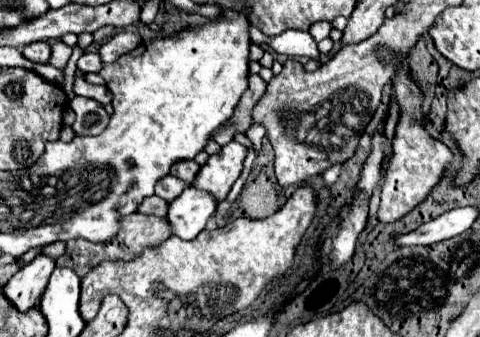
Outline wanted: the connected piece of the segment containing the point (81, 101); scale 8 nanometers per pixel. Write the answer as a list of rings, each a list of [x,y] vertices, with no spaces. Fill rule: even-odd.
[[[76,96],[70,102],[70,108],[76,112],[76,120],[72,124],[72,130],[76,136],[96,136],[100,134],[108,124],[108,114],[102,104],[90,98]]]

